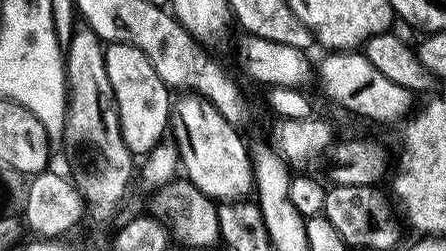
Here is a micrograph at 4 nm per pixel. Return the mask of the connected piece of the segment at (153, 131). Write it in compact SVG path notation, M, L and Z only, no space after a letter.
M114 42L106 45L103 57L109 74L109 82L115 91L115 105L119 107L119 125L121 134L125 138L125 146L133 154L146 154L154 150L155 145L164 139L163 131L168 131L169 121L173 116L173 92L167 83L160 78L157 70L153 70L153 62L140 48L132 44L116 44Z

